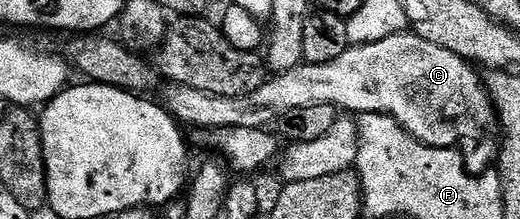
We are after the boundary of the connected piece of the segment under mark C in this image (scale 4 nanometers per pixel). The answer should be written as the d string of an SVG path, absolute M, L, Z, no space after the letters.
M406 31L375 43L350 45L343 55L331 59L331 63L297 65L291 71L270 76L270 81L269 78L262 80L258 89L251 89L242 97L220 97L175 83L159 101L174 121L204 131L261 131L287 115L287 111L316 105L332 105L349 115L387 115L394 117L424 145L463 151L466 171L476 175L490 168L489 160L495 157L492 133L499 129L497 111L489 98L486 82L482 78L480 81L476 72L478 70L455 55L455 51L447 51Z

